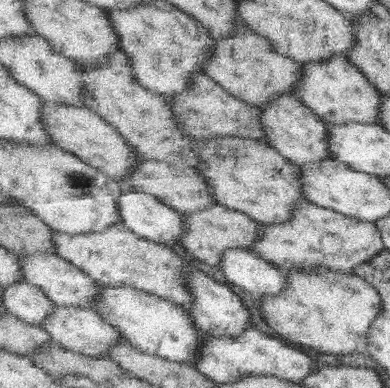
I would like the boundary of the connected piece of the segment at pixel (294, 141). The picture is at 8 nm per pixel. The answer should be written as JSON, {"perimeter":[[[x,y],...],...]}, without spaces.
{"perimeter":[[[283,94],[270,100],[267,106],[262,106],[260,123],[265,126],[266,142],[279,150],[292,163],[303,166],[324,162],[327,158],[334,158],[331,151],[331,134],[329,124],[318,117],[318,114],[296,94]]]}

